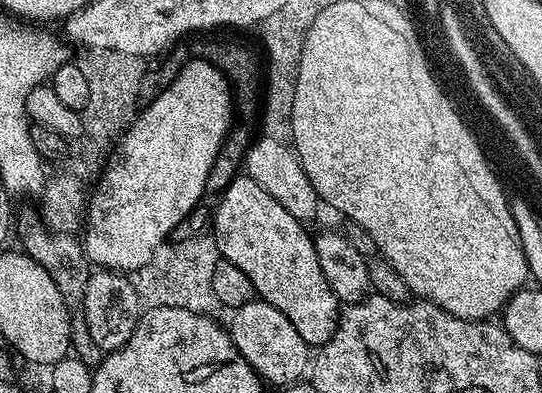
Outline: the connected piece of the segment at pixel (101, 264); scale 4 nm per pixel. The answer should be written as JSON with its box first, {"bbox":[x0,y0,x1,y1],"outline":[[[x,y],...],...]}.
{"bbox":[82,58,234,274],"outline":[[[195,58],[190,59],[188,64],[182,66],[182,70],[178,76],[174,78],[165,89],[158,92],[153,100],[145,103],[143,107],[139,109],[136,119],[133,120],[131,126],[122,133],[118,141],[118,147],[115,149],[115,152],[117,151],[116,157],[114,157],[114,152],[111,159],[107,161],[102,175],[95,181],[94,186],[96,186],[96,189],[93,190],[92,188],[90,195],[87,197],[86,223],[82,228],[82,243],[85,256],[88,257],[91,263],[96,265],[97,269],[107,270],[109,272],[123,272],[125,274],[139,273],[140,269],[148,266],[152,253],[171,237],[168,235],[195,210],[196,203],[202,198],[205,199],[206,193],[204,187],[206,186],[206,174],[210,174],[210,166],[214,166],[214,158],[218,158],[218,150],[222,146],[222,142],[228,137],[228,133],[231,132],[234,127],[232,110],[234,111],[234,97],[228,78],[210,62]]]}

